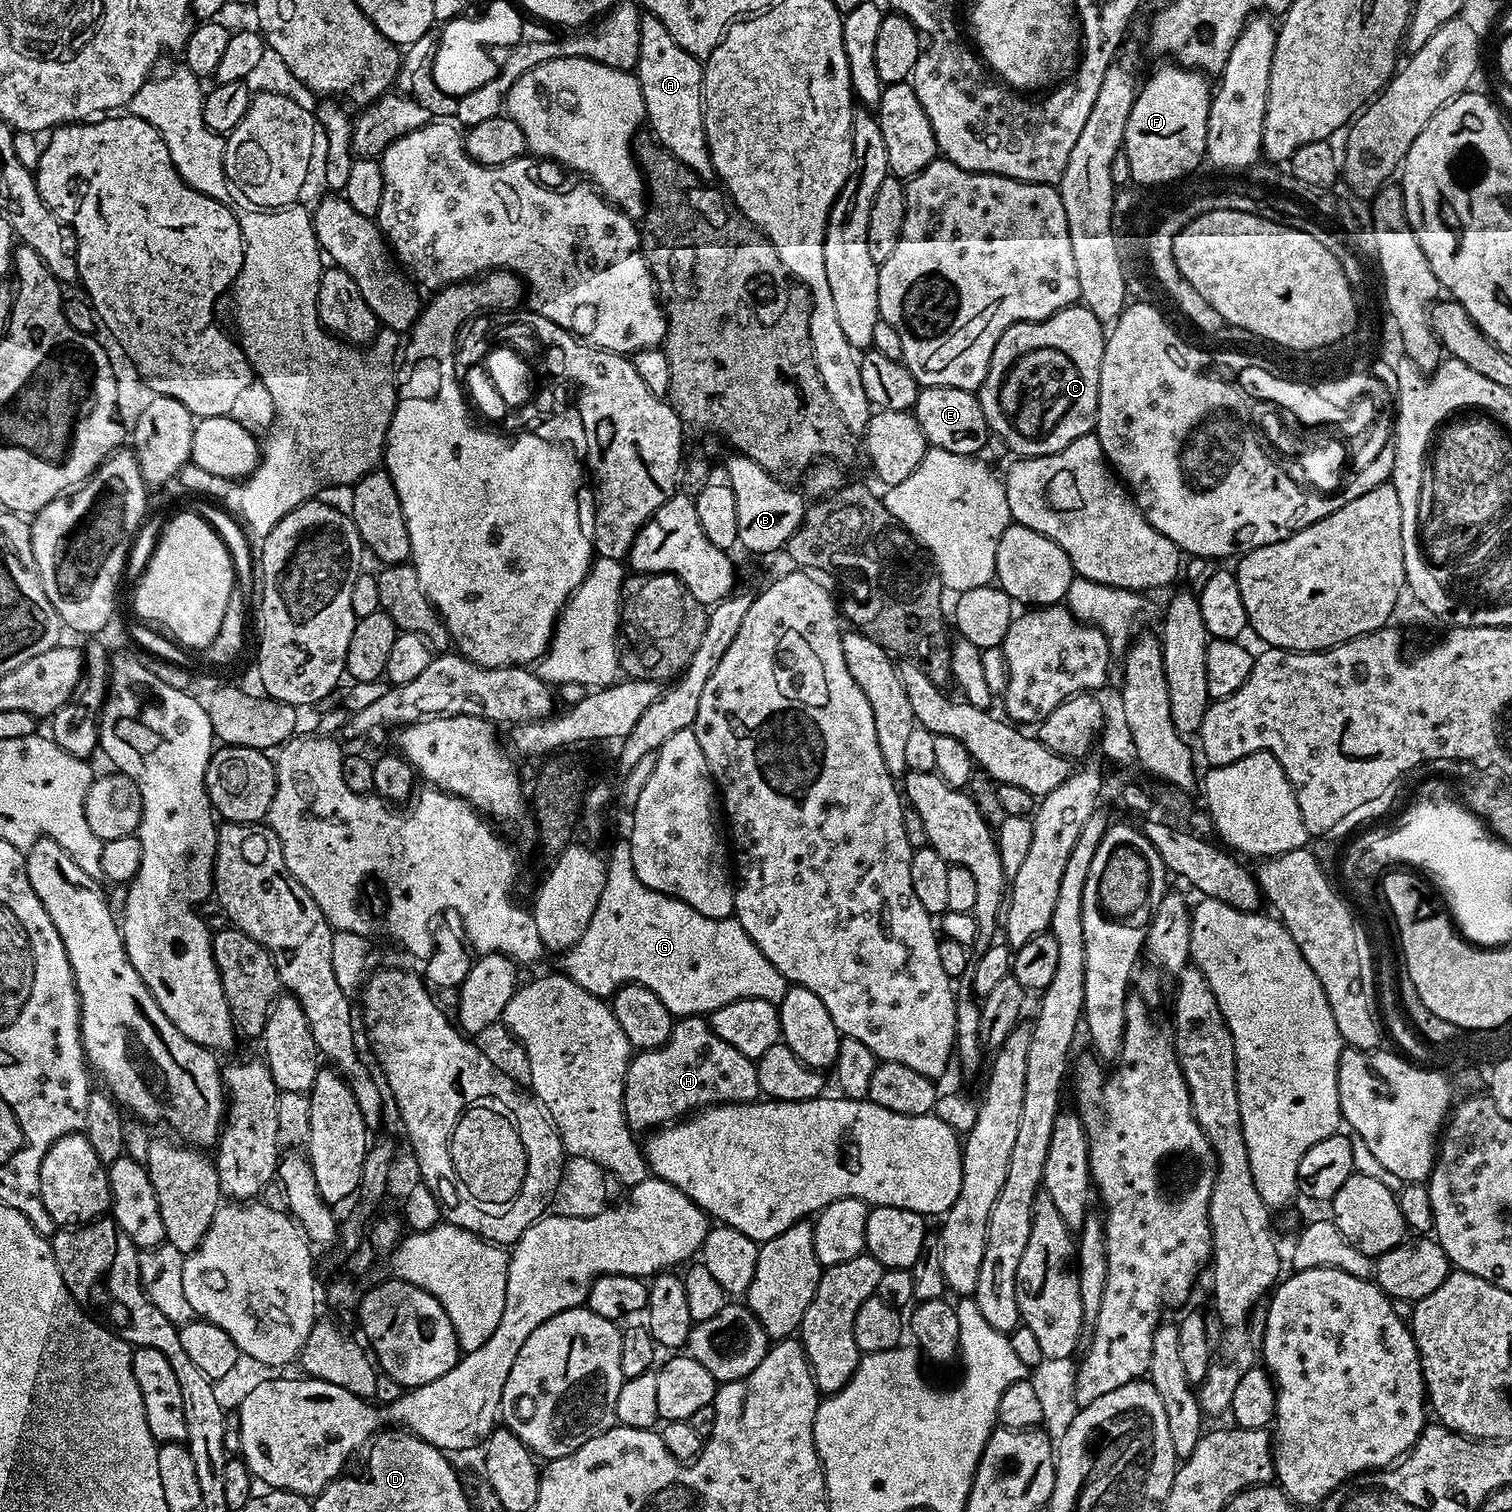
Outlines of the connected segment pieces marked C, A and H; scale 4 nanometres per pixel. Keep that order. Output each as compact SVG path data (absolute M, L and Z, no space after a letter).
M1083 306L1063 308L1055 312L1054 315L1046 317L1045 320L1025 320L1006 329L1002 334L1002 338L998 338L998 346L994 346L994 354L990 358L990 366L986 370L986 378L980 383L978 389L982 414L986 414L986 422L991 435L995 439L997 436L1010 451L1016 452L1012 454L1023 454L1024 456L1054 454L1058 450L1070 446L1070 442L1089 435L1096 426L1096 407L1098 406L1098 394L1100 393L1100 371L1102 370L1105 339L1105 325L1101 324L1098 318L1094 318L1094 314L1089 308Z
M651 14L640 18L640 62L634 69L634 75L640 81L642 98L644 99L644 114L647 127L652 127L651 135L678 162L690 166L701 178L713 175L712 159L708 153L708 135L704 129L704 70L701 61L691 56L674 38L670 38L670 30L662 26L659 18Z
M685 1016L673 1023L670 1038L662 1047L637 1051L628 1061L624 1117L633 1130L656 1130L697 1110L717 1104L746 1104L760 1095L756 1061L730 1042L722 1042L704 1016Z

